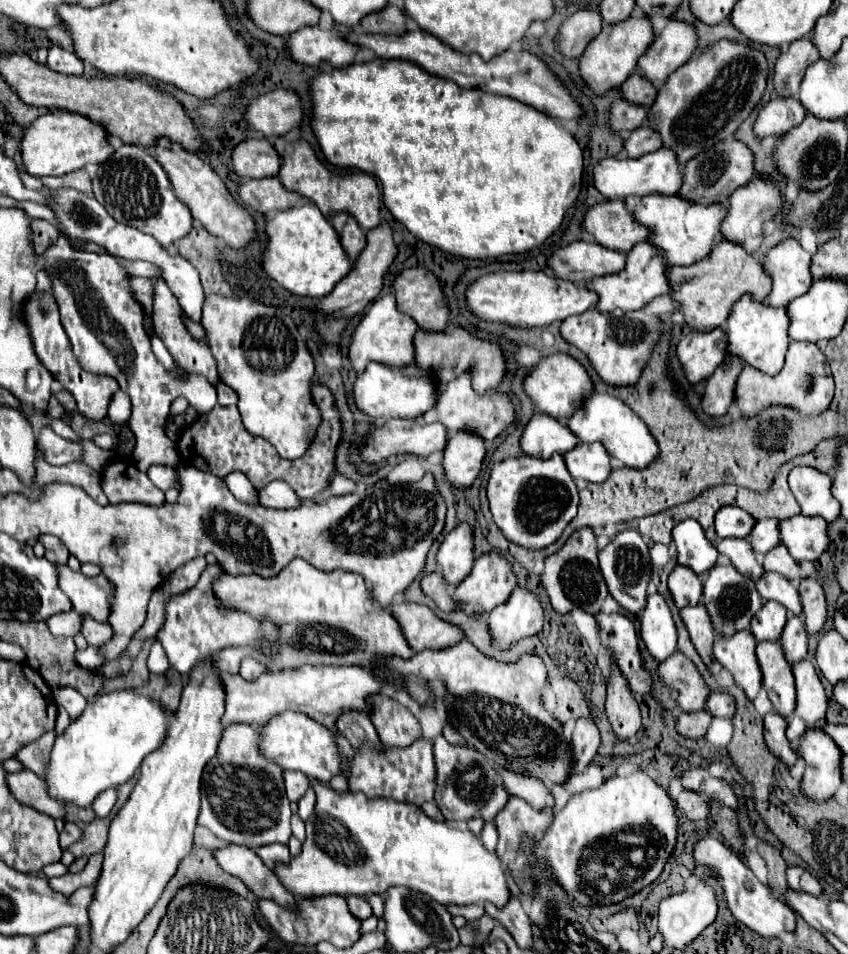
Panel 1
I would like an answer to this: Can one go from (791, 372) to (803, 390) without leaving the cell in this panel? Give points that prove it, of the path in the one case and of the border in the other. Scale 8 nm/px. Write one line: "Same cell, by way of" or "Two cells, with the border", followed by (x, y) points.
Same cell, by way of (801, 382)

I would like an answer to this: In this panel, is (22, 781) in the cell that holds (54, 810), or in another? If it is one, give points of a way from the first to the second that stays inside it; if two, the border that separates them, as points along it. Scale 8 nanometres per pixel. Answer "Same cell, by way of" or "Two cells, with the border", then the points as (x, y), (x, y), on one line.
Same cell, by way of (35, 800)

